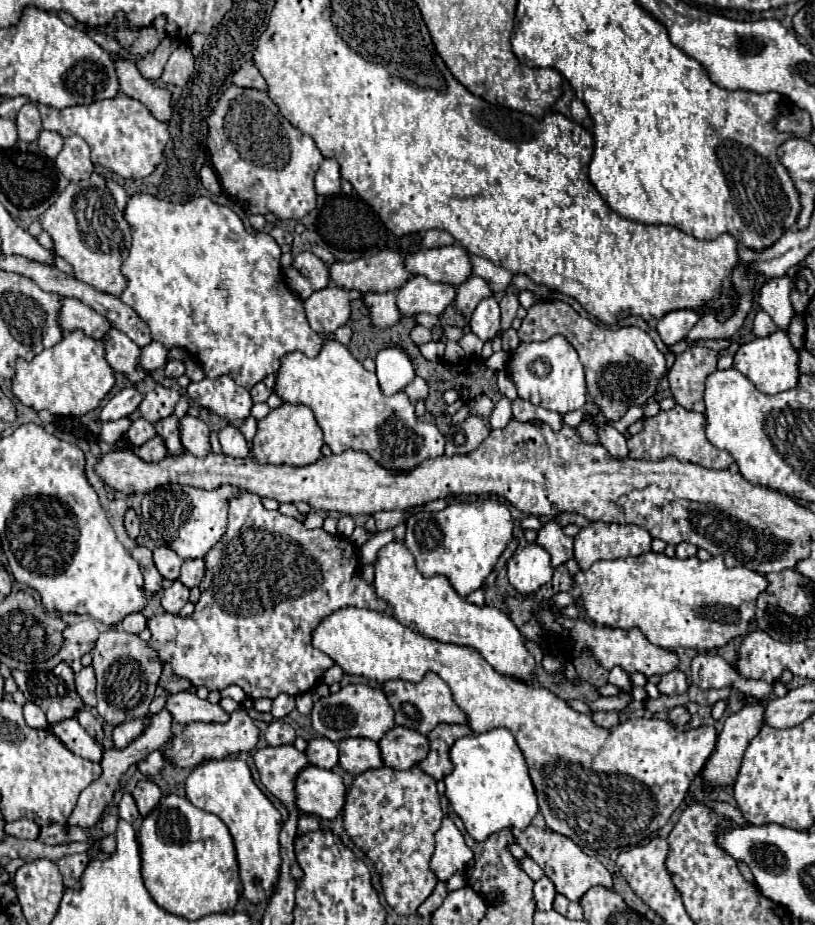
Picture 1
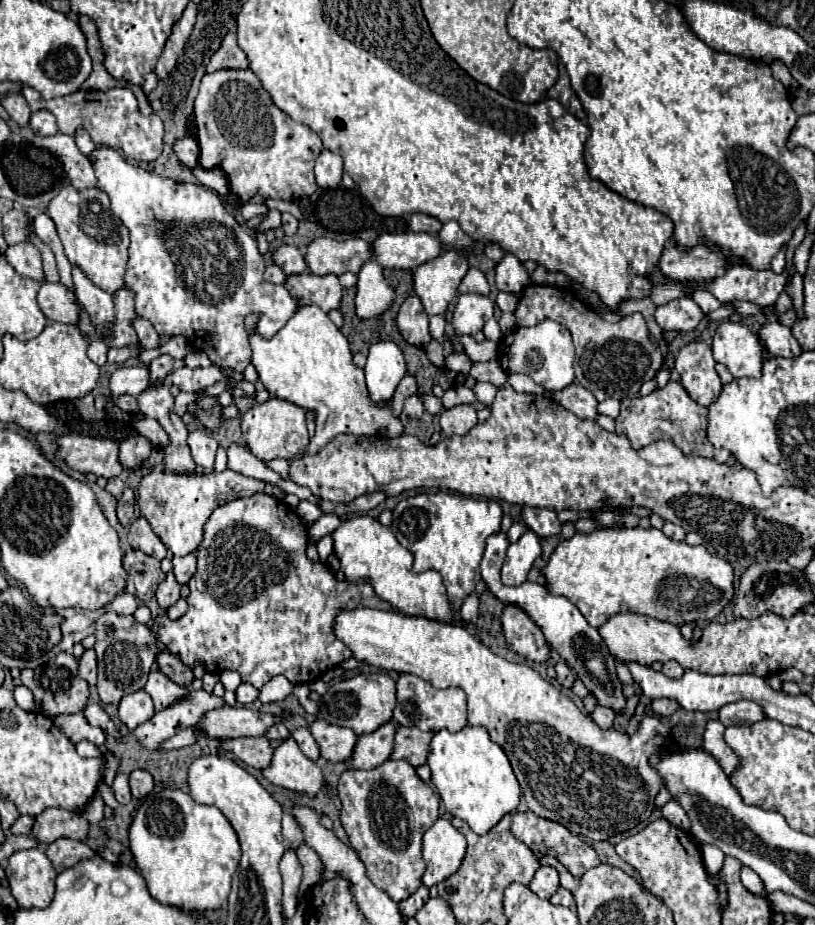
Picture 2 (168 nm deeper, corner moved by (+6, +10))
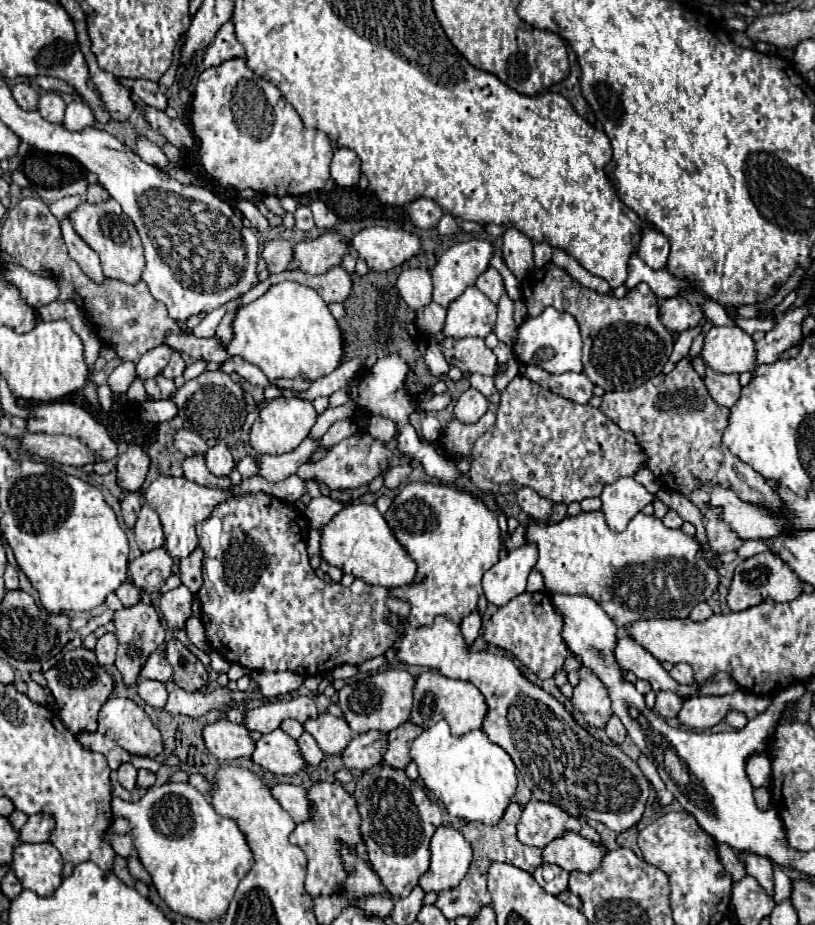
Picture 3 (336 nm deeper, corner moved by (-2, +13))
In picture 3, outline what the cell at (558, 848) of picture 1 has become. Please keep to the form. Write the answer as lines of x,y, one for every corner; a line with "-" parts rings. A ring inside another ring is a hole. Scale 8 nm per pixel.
530,799
518,821
518,839
524,845
544,849
548,841
554,841
556,837
560,837
560,833
568,833
568,829
600,845
600,835
588,823
580,823
576,817
564,813
560,807
552,803

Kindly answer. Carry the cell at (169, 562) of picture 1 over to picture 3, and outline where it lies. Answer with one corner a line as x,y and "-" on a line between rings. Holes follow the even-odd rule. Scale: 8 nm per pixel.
142,505
138,521
134,525
134,535
138,547
146,553
156,547
164,547
164,533
156,511
150,505

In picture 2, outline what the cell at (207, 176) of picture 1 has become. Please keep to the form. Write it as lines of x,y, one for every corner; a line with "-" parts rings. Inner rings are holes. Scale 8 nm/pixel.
182,136
174,142
174,154
180,158
180,162
184,162
188,168
196,168
198,166
198,154
200,148
196,144
196,140
192,136

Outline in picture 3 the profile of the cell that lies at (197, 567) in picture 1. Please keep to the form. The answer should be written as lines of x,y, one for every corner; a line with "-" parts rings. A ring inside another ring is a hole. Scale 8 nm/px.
194,549
188,557
180,559
180,579
192,591
198,593
202,587
202,549

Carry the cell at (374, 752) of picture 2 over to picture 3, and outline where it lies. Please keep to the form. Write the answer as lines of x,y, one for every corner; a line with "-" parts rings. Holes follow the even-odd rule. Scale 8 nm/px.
362,733
356,735
342,753
342,761
346,769
368,771
374,765
380,765
380,757
384,757
384,745
388,745
386,733

